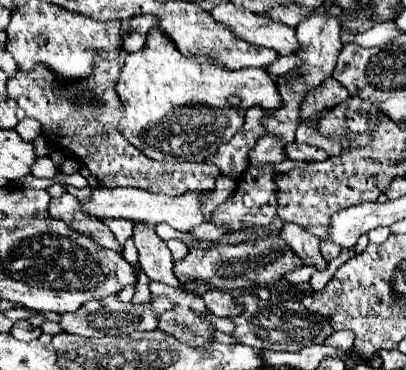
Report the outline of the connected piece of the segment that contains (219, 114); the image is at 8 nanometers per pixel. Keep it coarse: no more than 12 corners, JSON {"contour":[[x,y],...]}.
{"contour":[[156,27],[126,55],[118,129],[158,161],[204,163],[282,107],[264,69],[190,61]]}

